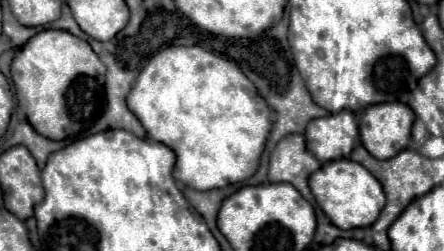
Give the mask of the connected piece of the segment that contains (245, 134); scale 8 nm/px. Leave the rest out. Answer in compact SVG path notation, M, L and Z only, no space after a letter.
M172 46L152 56L128 94L128 108L142 122L150 140L162 142L174 150L176 166L172 176L194 190L224 188L250 178L258 168L272 124L272 110L240 68L230 60L202 50L200 46Z

